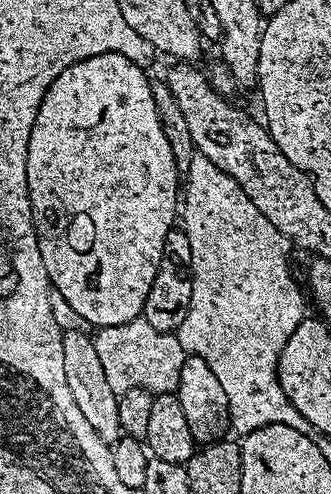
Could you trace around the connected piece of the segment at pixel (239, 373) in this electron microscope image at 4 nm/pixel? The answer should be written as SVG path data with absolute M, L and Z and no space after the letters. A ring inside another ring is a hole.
M198 153L193 157L193 165L185 172L181 223L193 253L193 301L177 332L180 345L188 356L205 360L213 371L213 377L221 383L221 389L225 389L227 408L231 414L230 430L236 431L236 436L242 437L251 431L280 425L298 428L301 423L299 414L279 387L277 378L279 358L305 319L303 295L291 276L283 235L276 227L269 225L269 221L265 221L261 209L245 197L236 182ZM243 387L251 387L251 395L246 395Z

